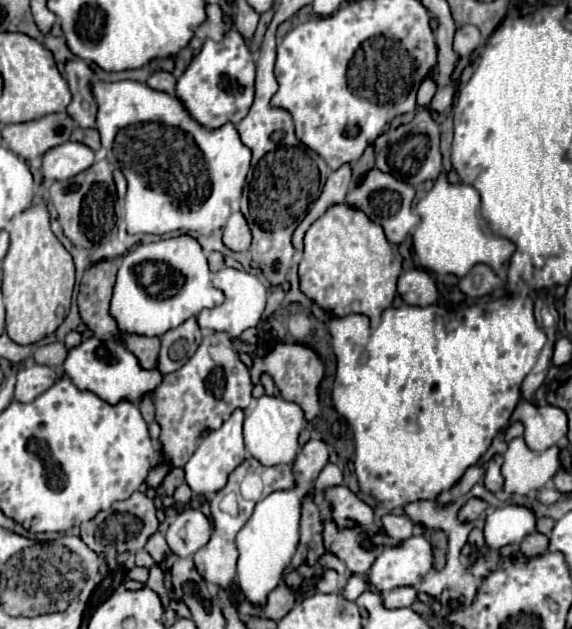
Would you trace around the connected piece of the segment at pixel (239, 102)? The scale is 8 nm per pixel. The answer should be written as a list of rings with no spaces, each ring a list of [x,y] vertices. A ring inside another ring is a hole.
[[[229,31],[221,41],[207,39],[193,63],[177,79],[175,95],[203,127],[219,129],[225,123],[237,125],[249,113],[255,95],[255,61],[243,37],[237,31]],[[233,77],[239,77],[239,83],[231,81]]]

